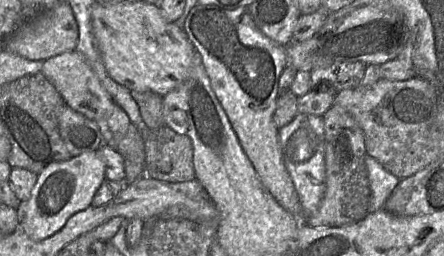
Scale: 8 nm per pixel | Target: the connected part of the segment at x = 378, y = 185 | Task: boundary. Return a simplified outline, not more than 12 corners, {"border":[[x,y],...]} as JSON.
{"border":[[367,154],[370,213],[381,210],[399,179]]}

